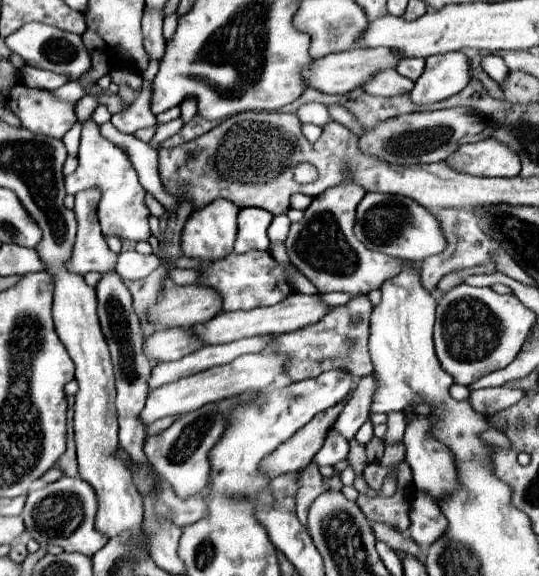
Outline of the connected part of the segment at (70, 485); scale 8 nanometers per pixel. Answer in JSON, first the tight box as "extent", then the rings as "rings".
{"extent":[23,477,109,555],"rings":[[[61,477],[55,483],[45,485],[43,489],[31,491],[23,507],[25,529],[39,545],[59,545],[63,551],[77,551],[83,555],[95,555],[109,537],[95,529],[97,515],[97,497],[87,481],[81,477]]]}

